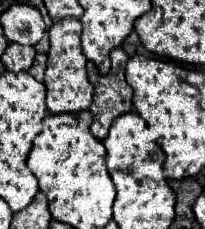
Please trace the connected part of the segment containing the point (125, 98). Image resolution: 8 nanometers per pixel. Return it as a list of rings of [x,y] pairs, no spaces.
[[[114,49],[110,59],[112,69],[108,75],[100,75],[96,65],[88,61],[88,79],[94,85],[94,103],[90,107],[94,121],[90,131],[96,139],[106,139],[112,121],[132,111],[132,87],[124,77],[128,55],[122,49]]]

